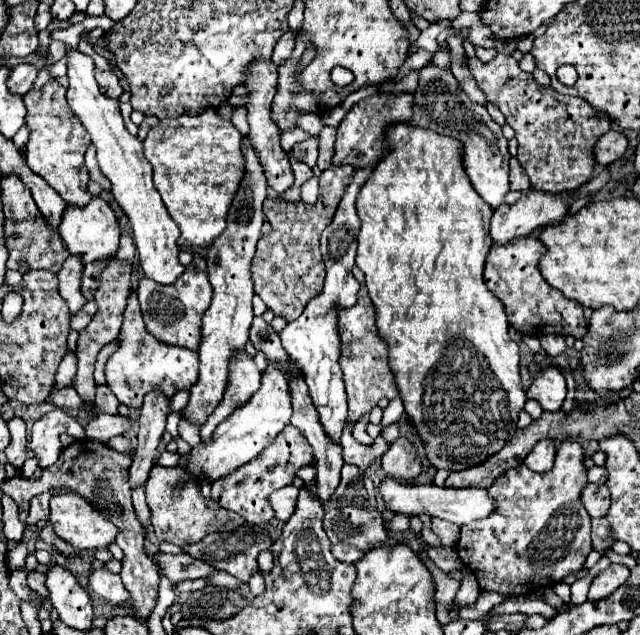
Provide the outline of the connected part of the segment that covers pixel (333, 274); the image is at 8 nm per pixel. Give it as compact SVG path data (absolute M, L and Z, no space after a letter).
M373 165L367 167L367 171L355 173L355 179L351 181L349 191L343 195L339 209L329 223L329 227L321 235L321 253L327 269L325 277L325 287L323 291L313 297L305 311L301 313L299 319L287 323L287 327L279 333L283 349L291 359L303 367L305 383L309 385L309 395L319 411L319 419L327 431L327 435L333 441L339 441L345 419L347 419L347 395L343 387L343 371L339 365L339 353L341 353L341 339L339 339L339 311L349 309L357 303L357 293L359 293L359 281L353 277L353 265L355 265L355 243L357 243L357 233L359 233L359 217L355 213L355 197L361 189L361 185L367 181Z

